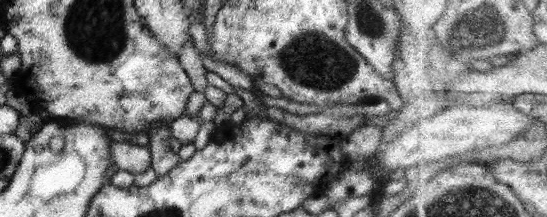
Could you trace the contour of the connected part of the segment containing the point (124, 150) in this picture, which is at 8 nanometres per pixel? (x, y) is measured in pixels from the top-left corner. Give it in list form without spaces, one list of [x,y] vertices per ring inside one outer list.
[[[113,141],[111,150],[112,161],[118,169],[135,175],[151,168],[151,152],[147,146],[143,147],[127,141]]]

